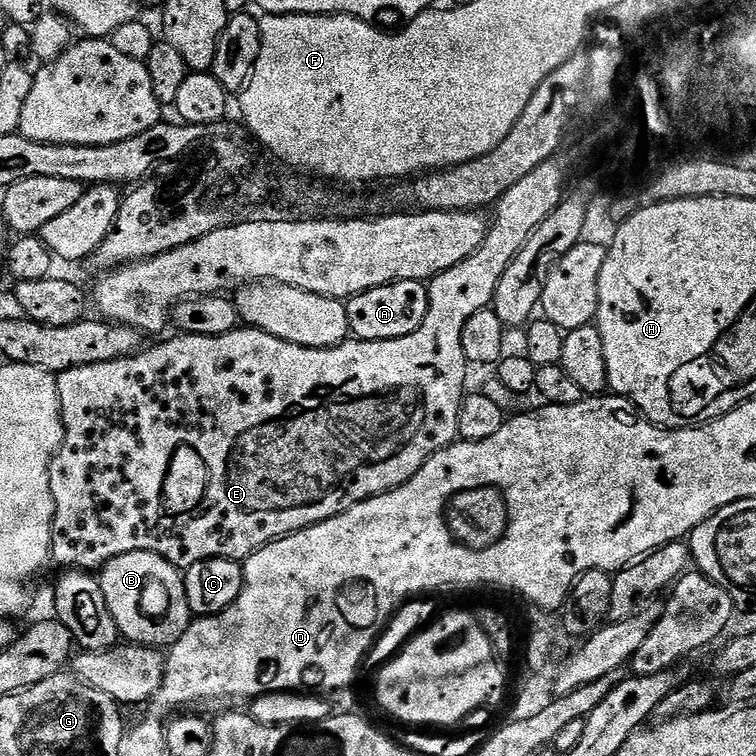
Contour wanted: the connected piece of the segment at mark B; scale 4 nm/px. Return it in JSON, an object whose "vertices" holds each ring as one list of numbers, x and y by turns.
{"vertices":[[153,552,122,554,104,565,98,579,102,594,106,598,106,606,116,623,117,633,125,641,164,650,175,644,178,638,182,638,182,634,194,619,190,606,186,602,186,586,181,569,175,568,171,562,158,554]]}

